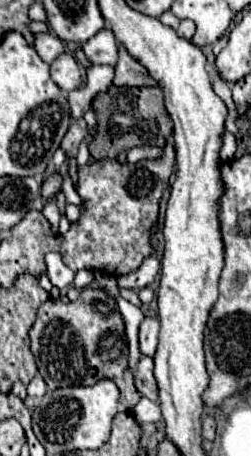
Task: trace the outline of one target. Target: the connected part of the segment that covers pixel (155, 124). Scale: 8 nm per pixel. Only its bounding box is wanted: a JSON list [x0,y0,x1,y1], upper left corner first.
[90,87,172,159]

